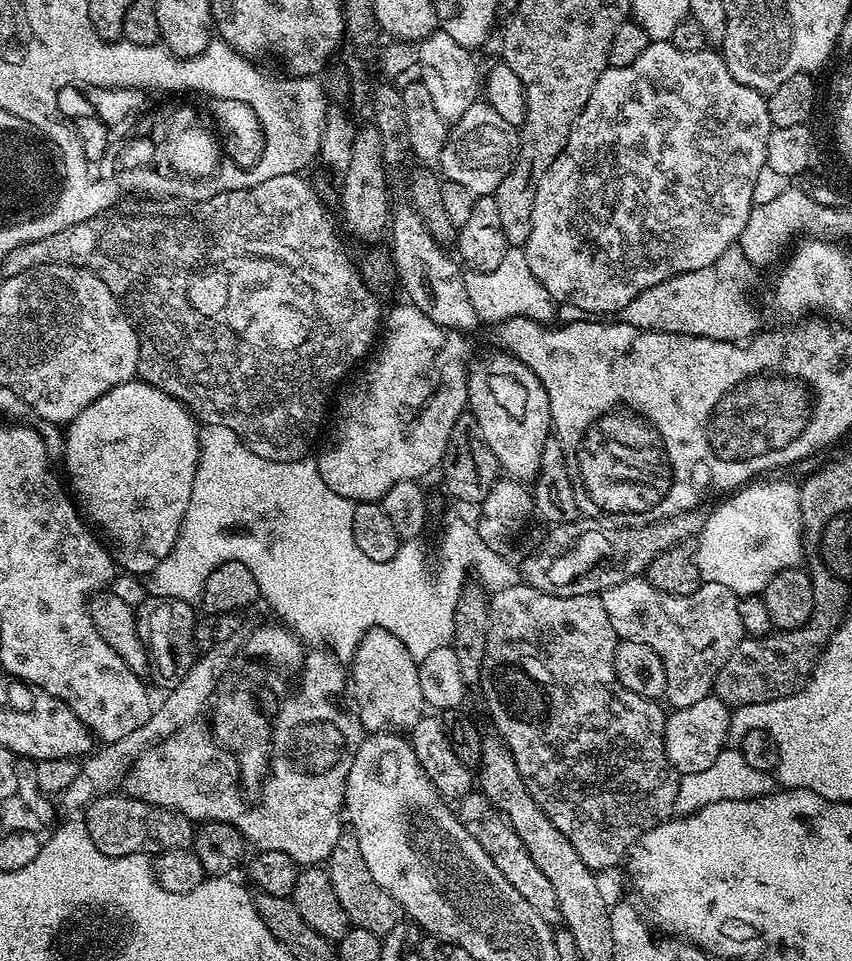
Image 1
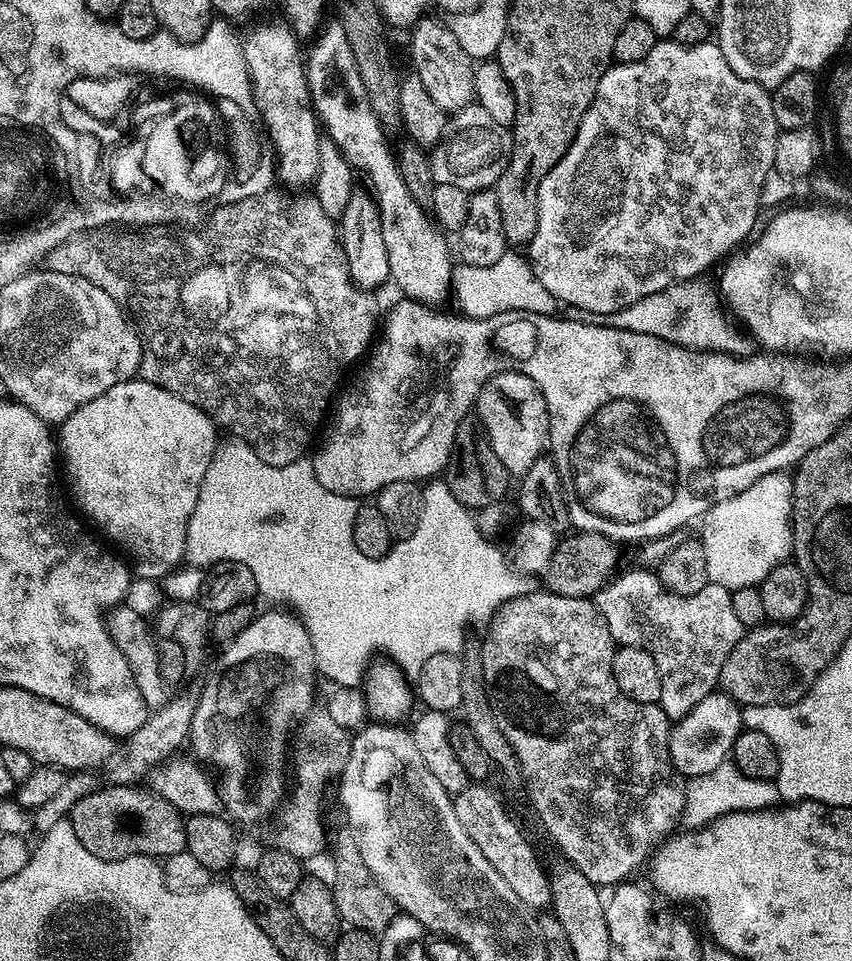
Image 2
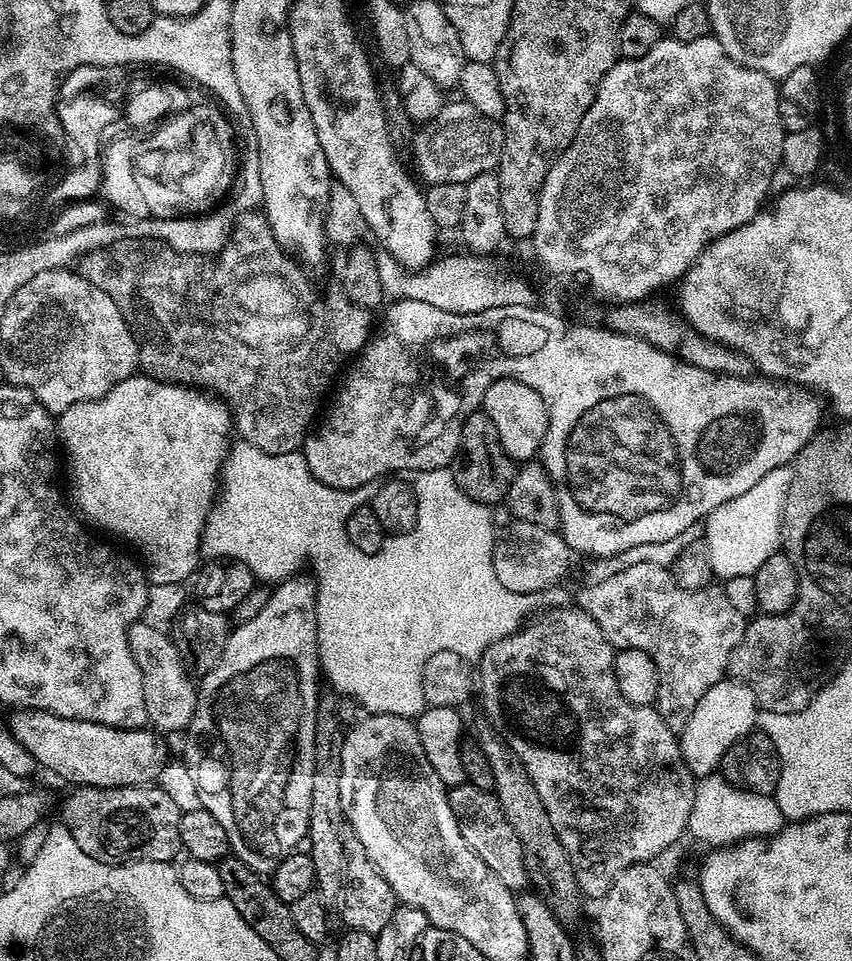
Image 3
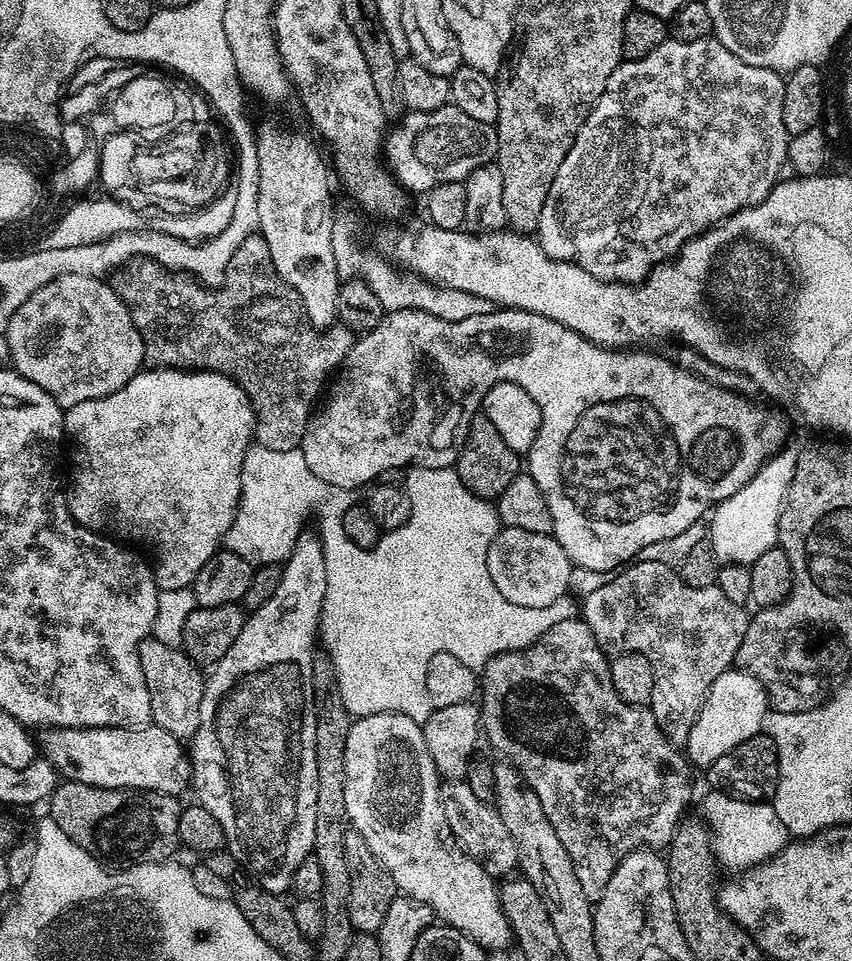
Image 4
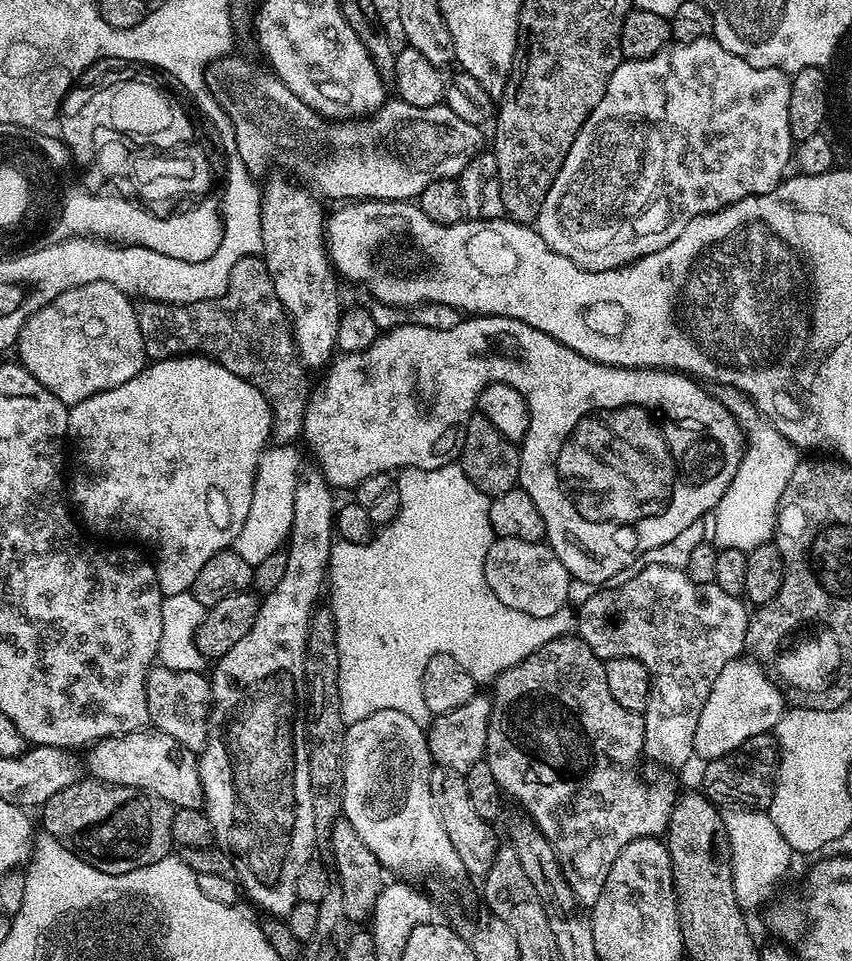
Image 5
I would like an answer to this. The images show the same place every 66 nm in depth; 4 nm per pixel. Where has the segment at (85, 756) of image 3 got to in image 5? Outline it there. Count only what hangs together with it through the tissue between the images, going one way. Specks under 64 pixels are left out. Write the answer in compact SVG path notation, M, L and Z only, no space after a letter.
M146 727L125 736L111 736L97 740L87 749L86 772L93 780L117 784L149 792L178 808L200 808L204 803L200 761L182 742L174 742L170 734L162 734L154 727Z

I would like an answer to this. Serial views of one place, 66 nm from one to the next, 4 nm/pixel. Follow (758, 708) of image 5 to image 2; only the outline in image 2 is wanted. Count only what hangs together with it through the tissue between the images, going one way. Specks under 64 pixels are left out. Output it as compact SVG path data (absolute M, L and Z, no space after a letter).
M713 690L690 714L675 721L668 733L668 759L673 769L684 778L707 774L729 759L736 737L742 731L742 708L736 701Z

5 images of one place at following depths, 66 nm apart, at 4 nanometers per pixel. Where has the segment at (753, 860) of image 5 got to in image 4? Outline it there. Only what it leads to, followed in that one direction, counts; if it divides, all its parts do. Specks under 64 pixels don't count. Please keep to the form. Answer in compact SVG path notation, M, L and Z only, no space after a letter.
M720 789L708 792L702 802L701 815L712 833L712 852L723 867L745 871L771 860L791 841L782 818L769 801L743 800Z

